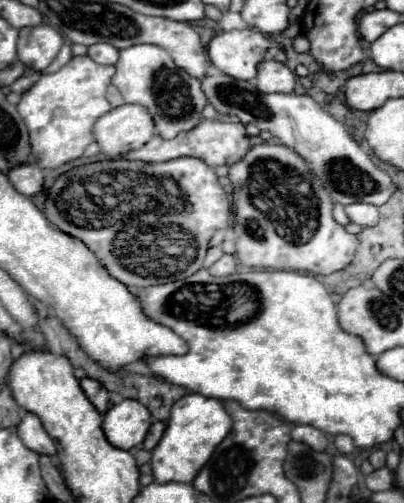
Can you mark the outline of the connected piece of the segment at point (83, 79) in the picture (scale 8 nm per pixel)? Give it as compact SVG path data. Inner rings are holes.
M74 56L58 72L40 74L36 84L22 94L22 100L18 102L16 108L24 122L28 124L28 132L32 136L32 152L40 156L40 160L36 160L38 166L58 168L70 160L84 156L86 146L94 140L92 136L94 122L102 114L124 104L124 98L120 96L118 88L110 86L114 74L116 74L114 66L96 64L90 56Z

